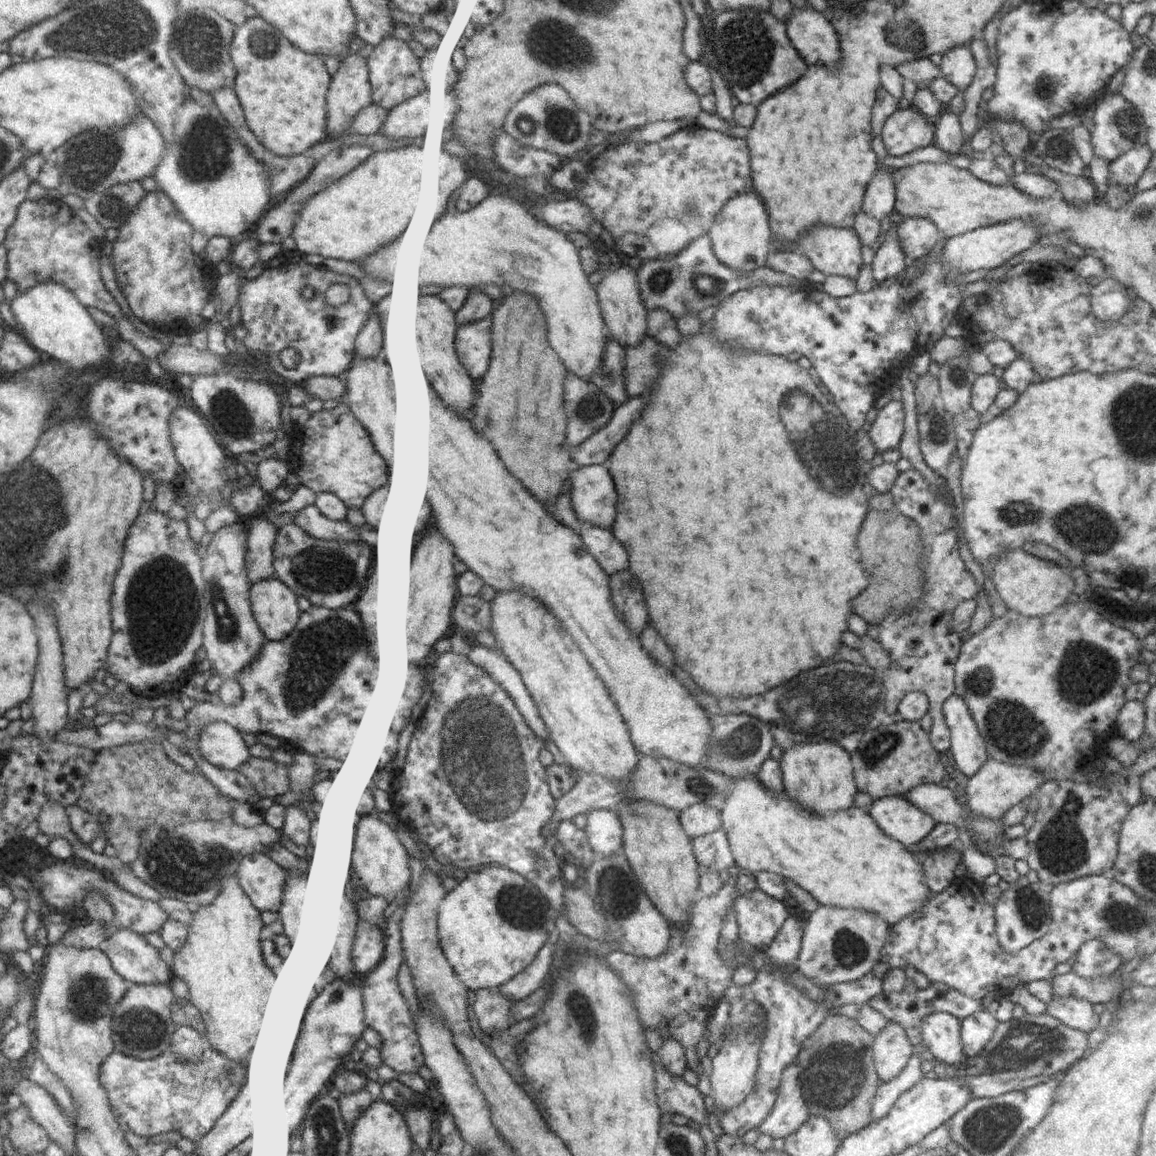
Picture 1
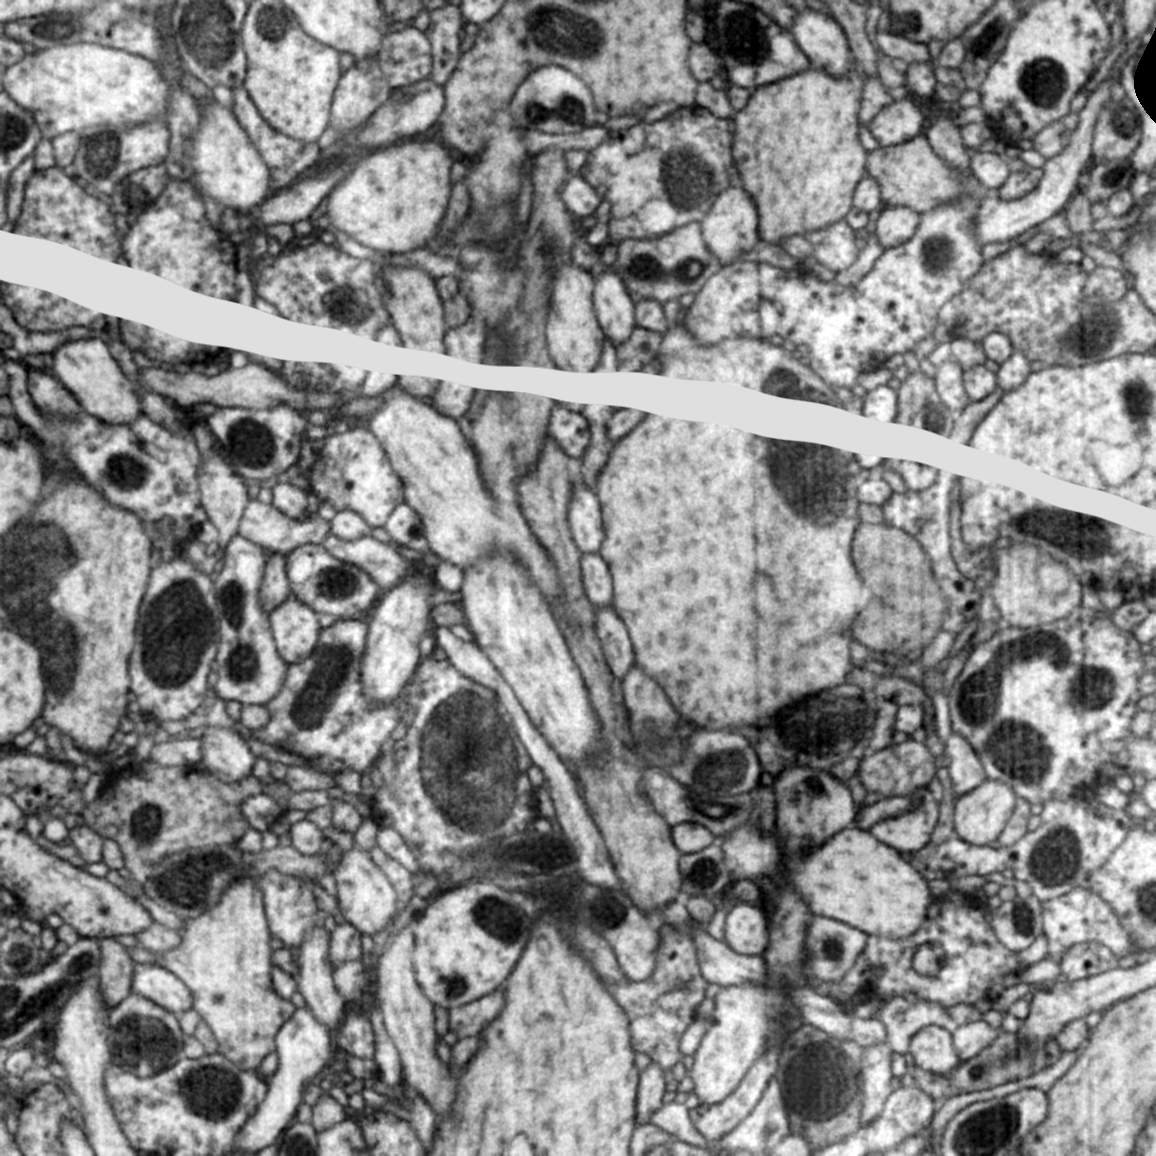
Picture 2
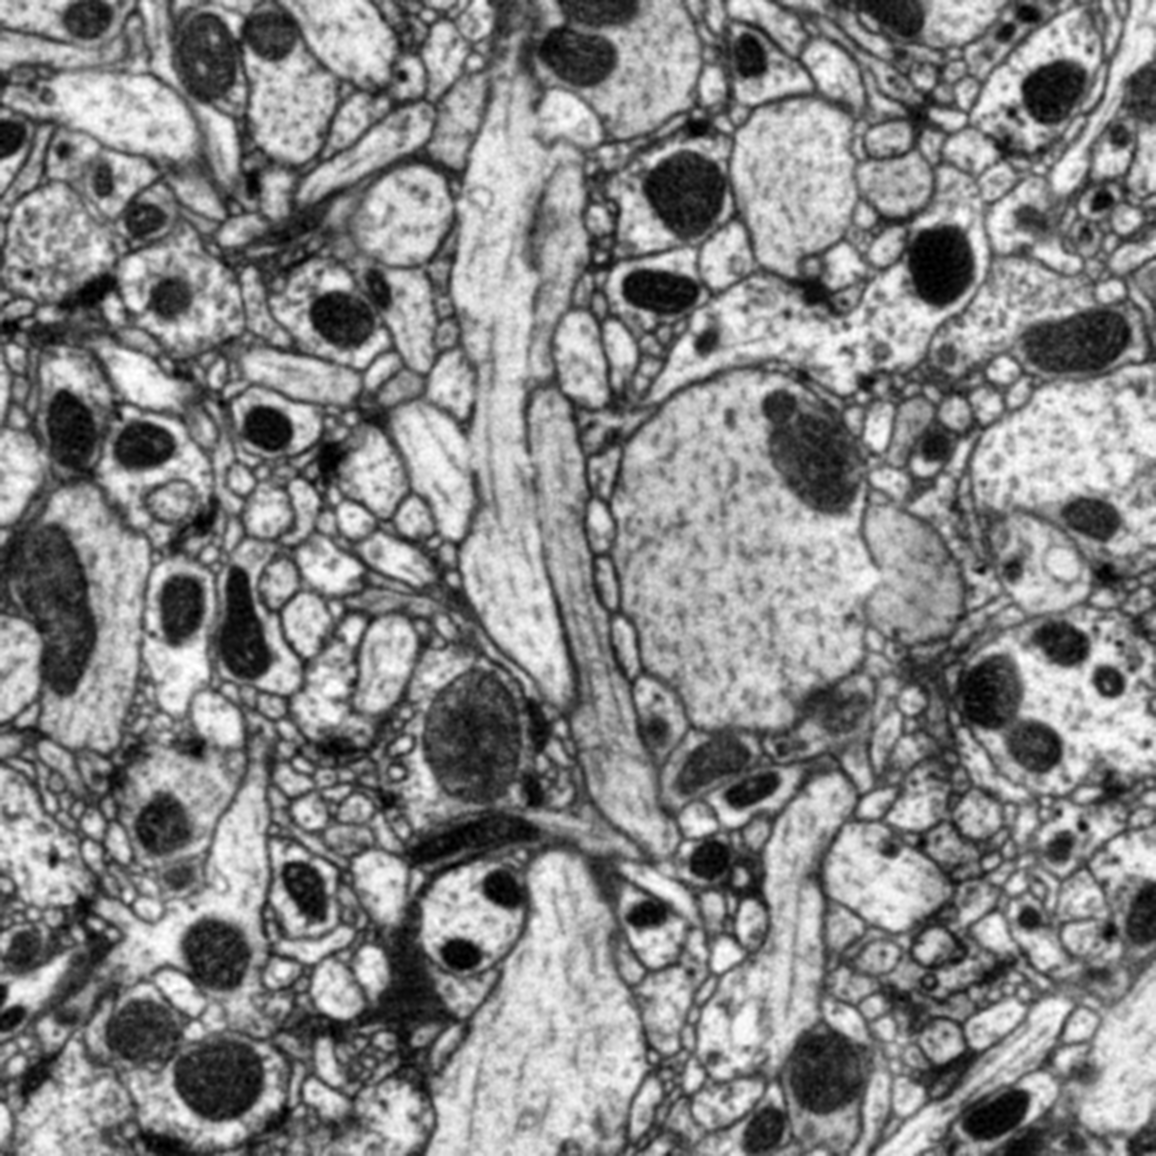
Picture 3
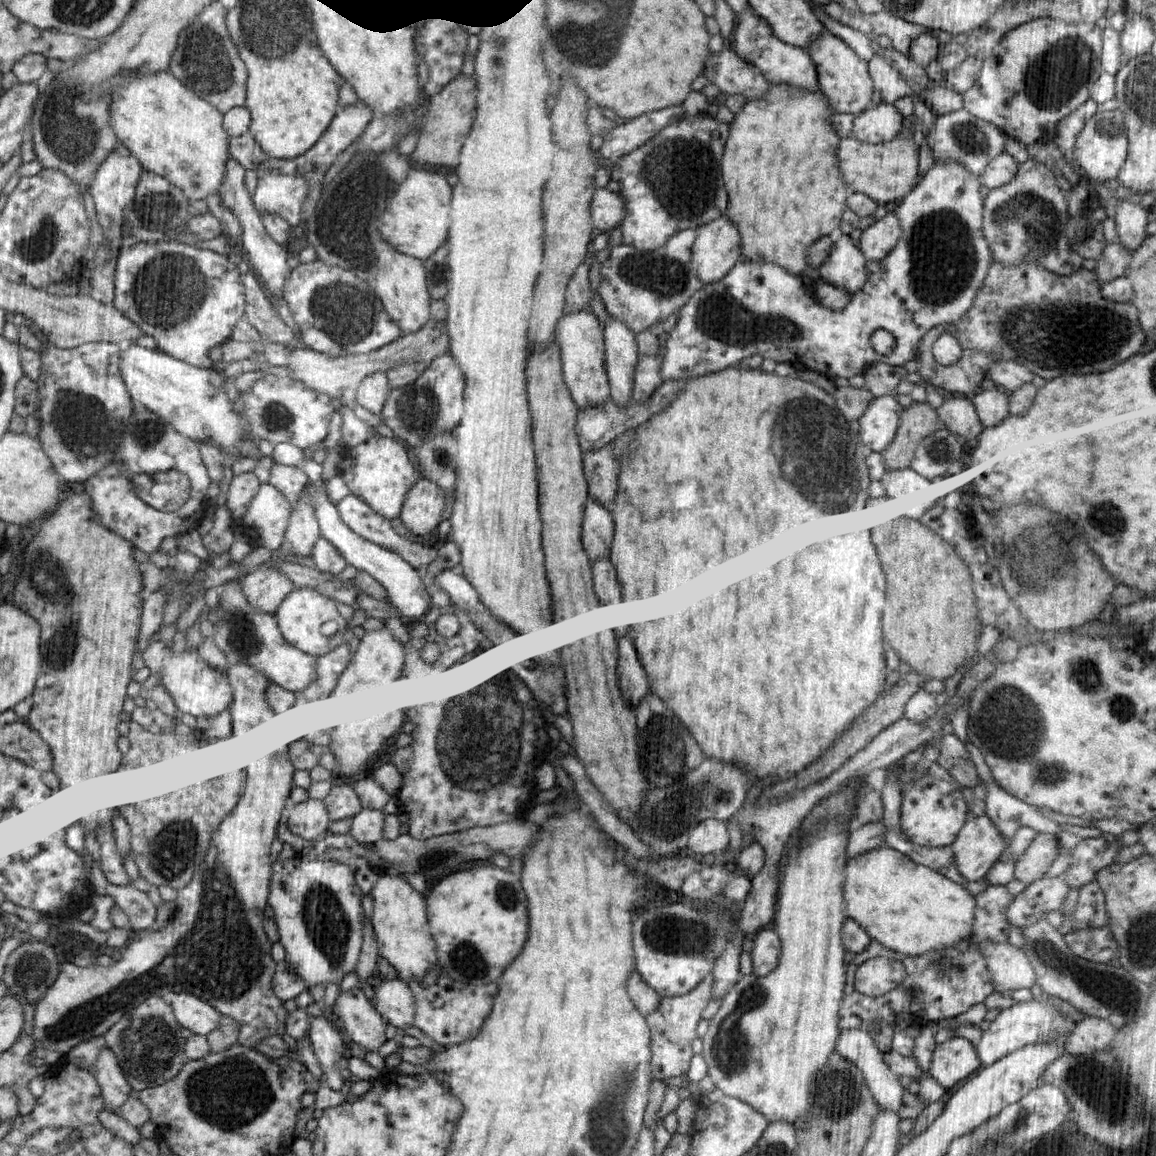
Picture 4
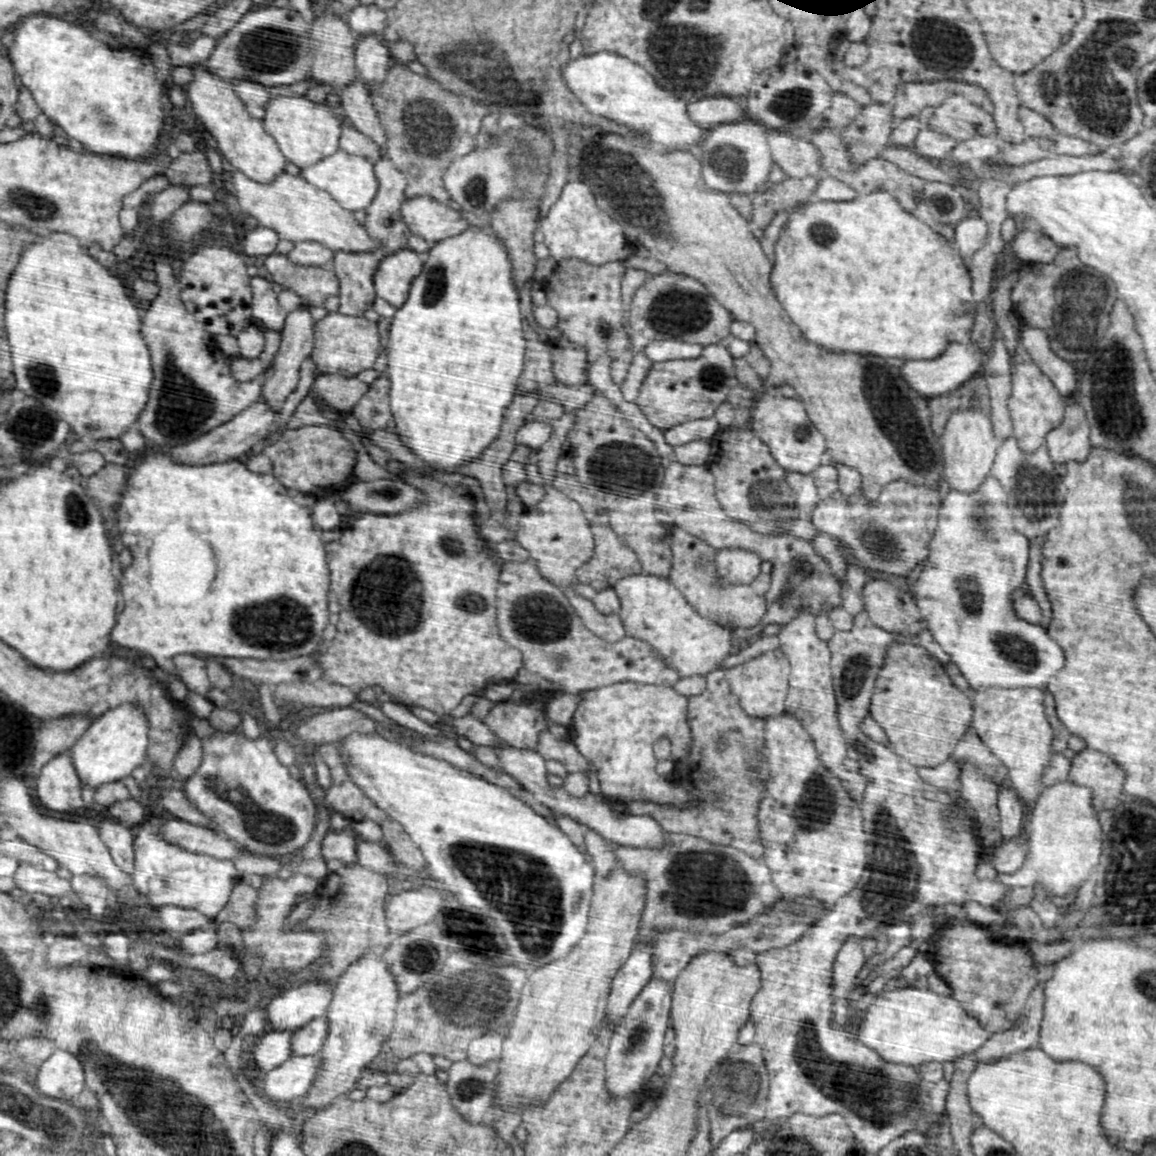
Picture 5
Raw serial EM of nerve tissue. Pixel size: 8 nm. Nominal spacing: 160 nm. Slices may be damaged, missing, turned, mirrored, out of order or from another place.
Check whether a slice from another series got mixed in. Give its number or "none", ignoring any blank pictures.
5

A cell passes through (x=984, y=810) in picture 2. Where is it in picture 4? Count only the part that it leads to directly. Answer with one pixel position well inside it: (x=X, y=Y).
(x=979, y=846)

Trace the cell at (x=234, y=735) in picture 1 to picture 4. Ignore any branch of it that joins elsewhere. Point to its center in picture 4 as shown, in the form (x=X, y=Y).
(x=199, y=690)

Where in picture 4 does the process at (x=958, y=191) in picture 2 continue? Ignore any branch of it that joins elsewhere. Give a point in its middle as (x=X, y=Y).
(x=885, y=174)

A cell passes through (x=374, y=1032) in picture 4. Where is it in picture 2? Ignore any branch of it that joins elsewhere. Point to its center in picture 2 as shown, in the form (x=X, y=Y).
(x=325, y=1003)

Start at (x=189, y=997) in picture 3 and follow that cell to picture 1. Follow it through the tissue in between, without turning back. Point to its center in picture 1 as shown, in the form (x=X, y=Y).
(x=137, y=961)

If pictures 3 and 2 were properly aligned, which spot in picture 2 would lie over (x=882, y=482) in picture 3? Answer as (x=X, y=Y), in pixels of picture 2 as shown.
(x=878, y=499)

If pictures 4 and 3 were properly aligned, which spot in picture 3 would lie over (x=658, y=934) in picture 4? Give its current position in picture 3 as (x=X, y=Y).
(x=651, y=916)

